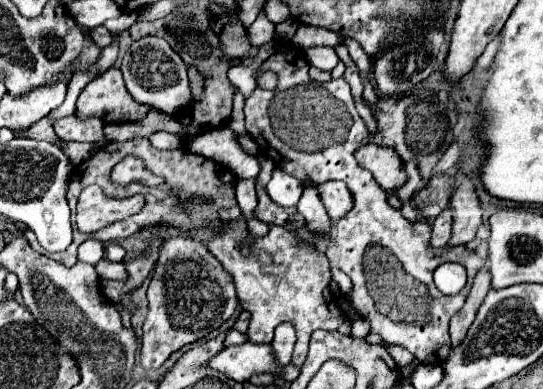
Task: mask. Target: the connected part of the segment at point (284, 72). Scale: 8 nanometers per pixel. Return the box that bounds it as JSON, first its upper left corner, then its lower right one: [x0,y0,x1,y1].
[245,40,485,364]

